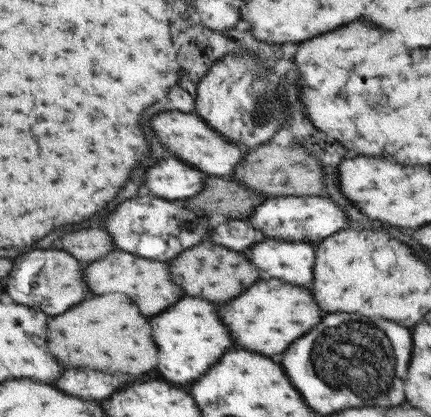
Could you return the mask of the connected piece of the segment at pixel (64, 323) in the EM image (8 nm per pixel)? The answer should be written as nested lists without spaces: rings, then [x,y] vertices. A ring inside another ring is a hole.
[[[109,292],[101,295],[93,295],[87,299],[83,299],[77,304],[75,309],[57,315],[49,321],[49,349],[51,353],[55,353],[55,357],[59,357],[59,361],[63,361],[67,367],[91,367],[91,369],[99,369],[99,371],[107,371],[107,373],[131,373],[131,375],[139,375],[139,373],[147,373],[151,369],[157,367],[159,359],[159,347],[155,343],[155,337],[151,335],[151,327],[149,327],[149,319],[145,315],[141,315],[139,307],[127,297],[117,292]]]

